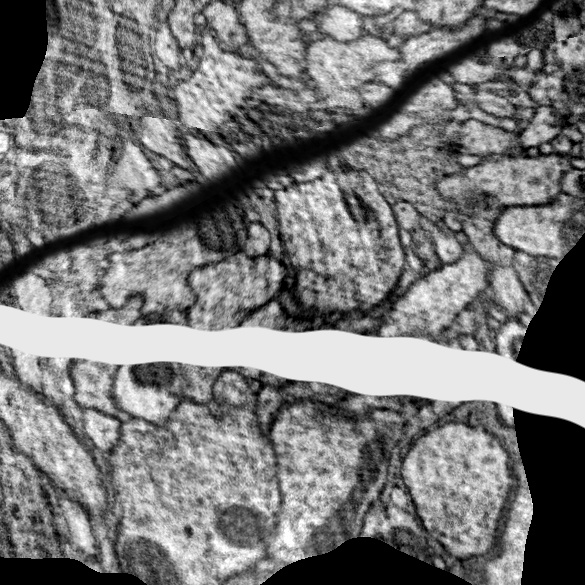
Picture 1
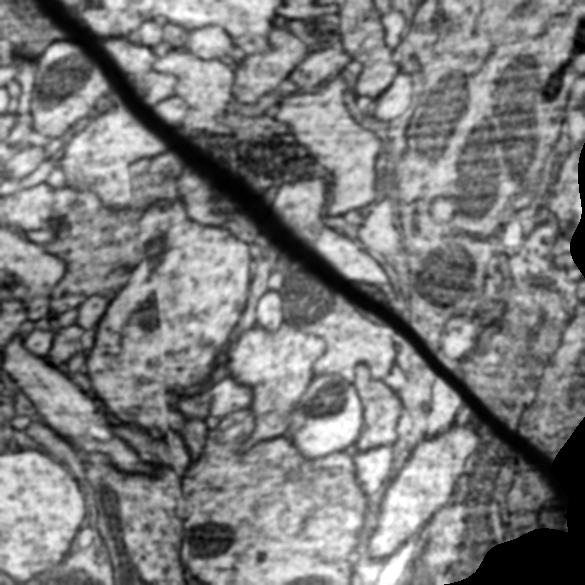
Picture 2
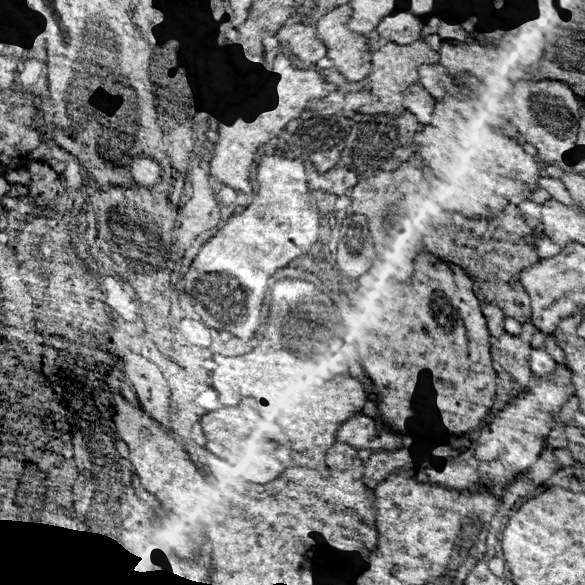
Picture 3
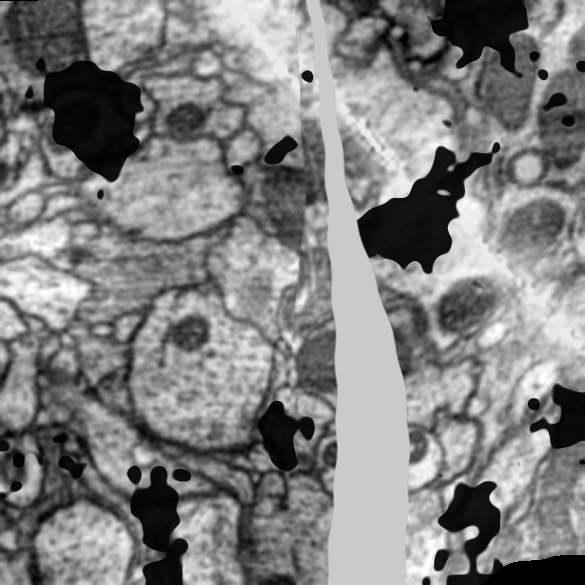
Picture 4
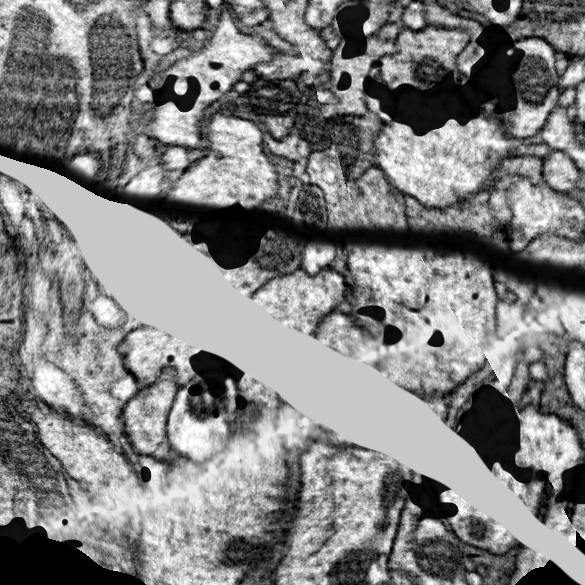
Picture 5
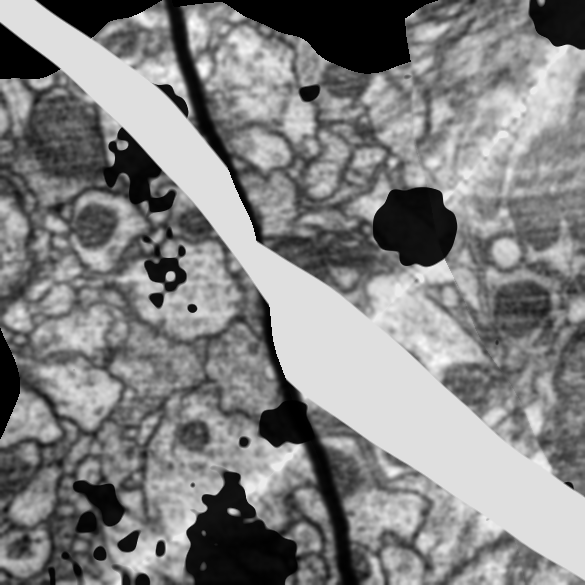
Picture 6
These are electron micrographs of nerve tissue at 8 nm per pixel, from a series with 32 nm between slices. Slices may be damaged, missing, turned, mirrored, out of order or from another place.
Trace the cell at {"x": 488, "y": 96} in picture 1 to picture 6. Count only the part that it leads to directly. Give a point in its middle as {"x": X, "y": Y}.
{"x": 55, "y": 304}

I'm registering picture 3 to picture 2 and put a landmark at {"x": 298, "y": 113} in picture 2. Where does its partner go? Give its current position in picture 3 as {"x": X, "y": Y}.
{"x": 309, "y": 88}

